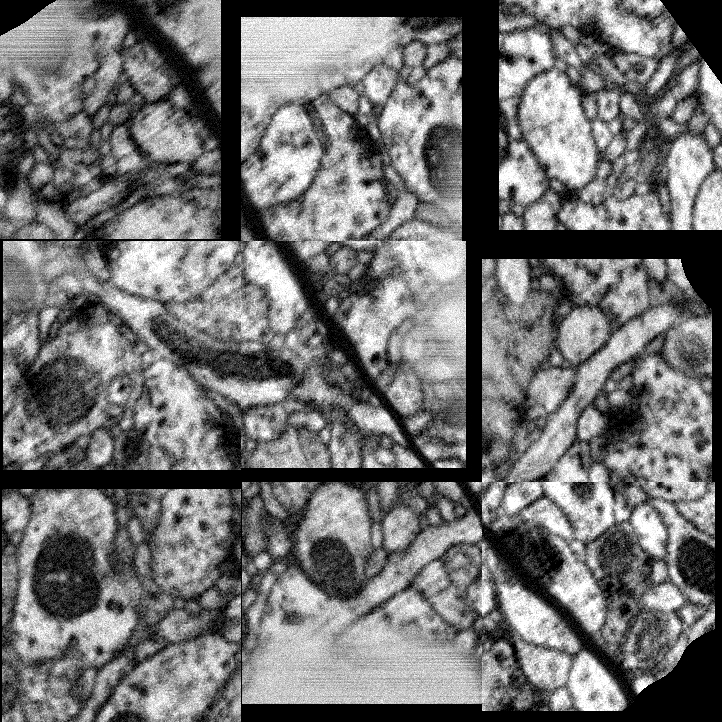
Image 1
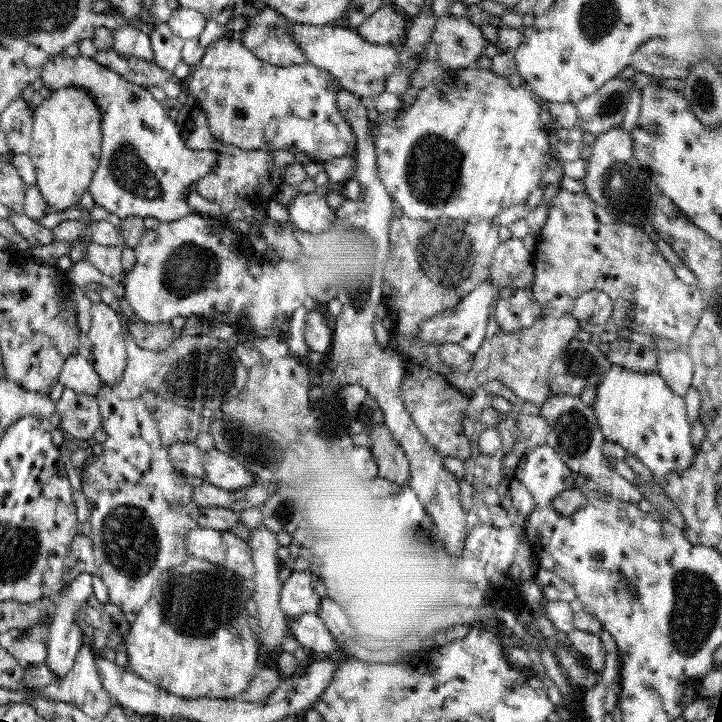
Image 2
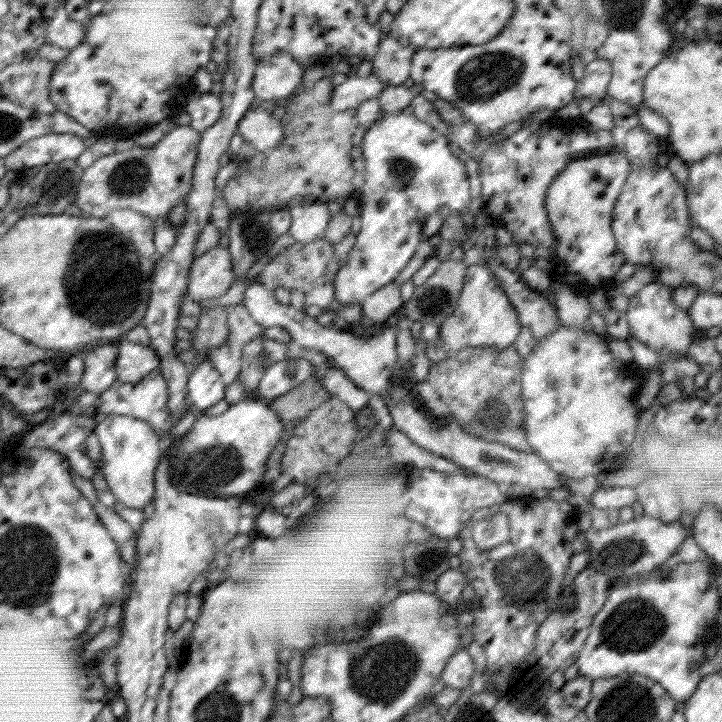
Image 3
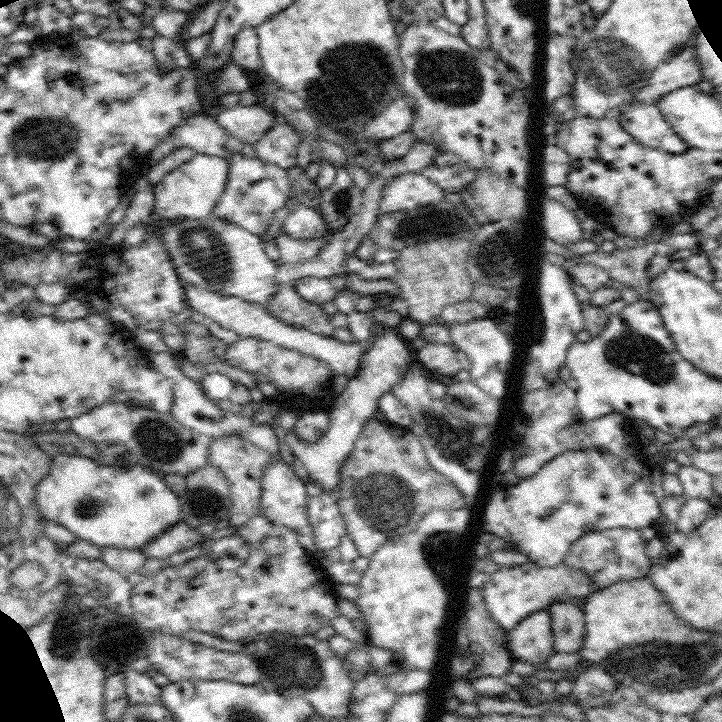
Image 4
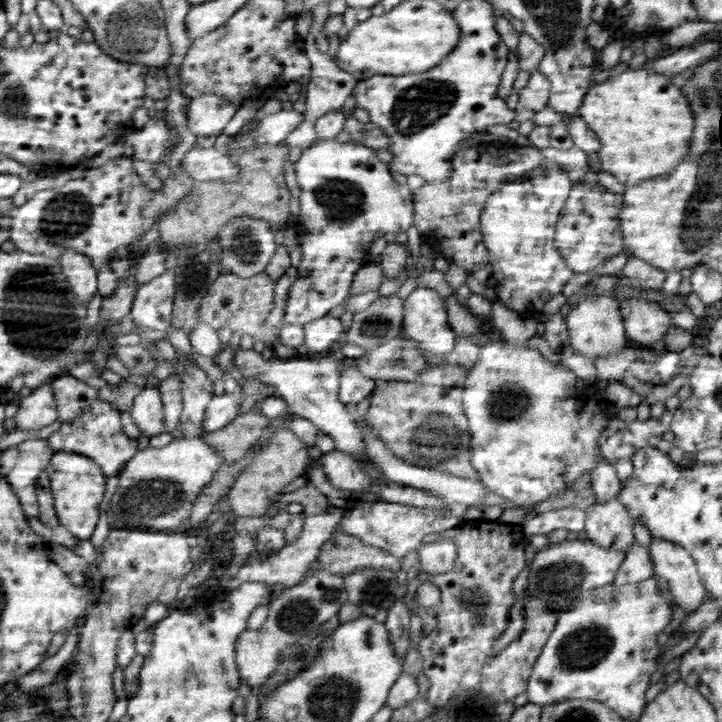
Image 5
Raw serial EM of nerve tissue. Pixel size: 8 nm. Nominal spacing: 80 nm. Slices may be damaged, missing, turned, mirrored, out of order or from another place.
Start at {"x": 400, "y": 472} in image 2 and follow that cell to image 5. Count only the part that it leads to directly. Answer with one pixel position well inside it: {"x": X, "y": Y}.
{"x": 237, "y": 440}

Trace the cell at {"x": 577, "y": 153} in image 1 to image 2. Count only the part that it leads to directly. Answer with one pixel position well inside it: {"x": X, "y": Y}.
{"x": 67, "y": 136}

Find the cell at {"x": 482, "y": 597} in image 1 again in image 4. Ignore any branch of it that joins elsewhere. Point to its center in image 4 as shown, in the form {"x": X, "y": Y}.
{"x": 248, "y": 125}

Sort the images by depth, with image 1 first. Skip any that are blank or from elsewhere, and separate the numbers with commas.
1, 3, 5, 4, 2

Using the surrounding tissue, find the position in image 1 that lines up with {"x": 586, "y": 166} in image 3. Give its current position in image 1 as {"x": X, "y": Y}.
{"x": 310, "y": 141}

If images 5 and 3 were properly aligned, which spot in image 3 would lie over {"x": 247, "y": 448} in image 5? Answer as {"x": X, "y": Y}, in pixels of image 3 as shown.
{"x": 302, "y": 418}

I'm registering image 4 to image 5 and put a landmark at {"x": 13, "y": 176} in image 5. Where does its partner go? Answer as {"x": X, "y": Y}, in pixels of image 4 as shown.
{"x": 471, "y": 13}

